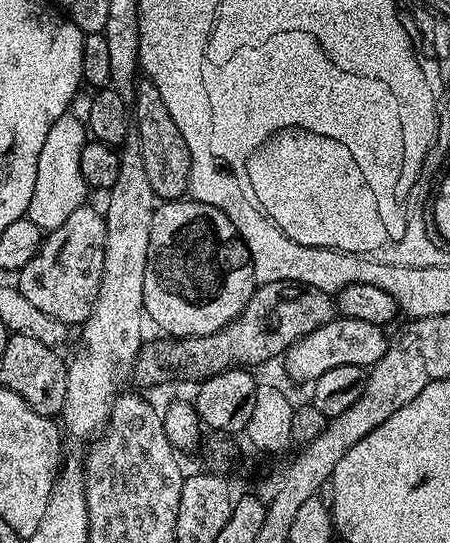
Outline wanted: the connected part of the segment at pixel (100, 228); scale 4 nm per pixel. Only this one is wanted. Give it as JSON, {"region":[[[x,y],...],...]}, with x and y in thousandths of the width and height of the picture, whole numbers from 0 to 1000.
{"region":[[[189,372],[136,416],[111,422],[100,440],[89,449],[82,468],[53,494],[38,503],[38,529],[82,571],[109,578],[109,586],[127,586],[136,595],[151,600],[180,600],[198,586],[207,571],[207,556],[220,540],[220,529],[229,517],[229,484],[233,483],[233,398],[227,389],[200,383],[200,374]]]}

